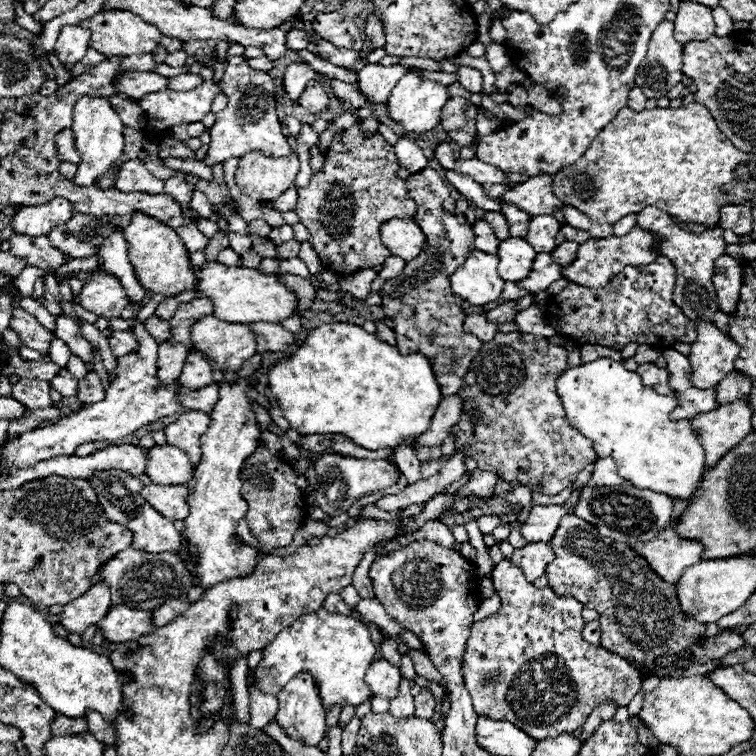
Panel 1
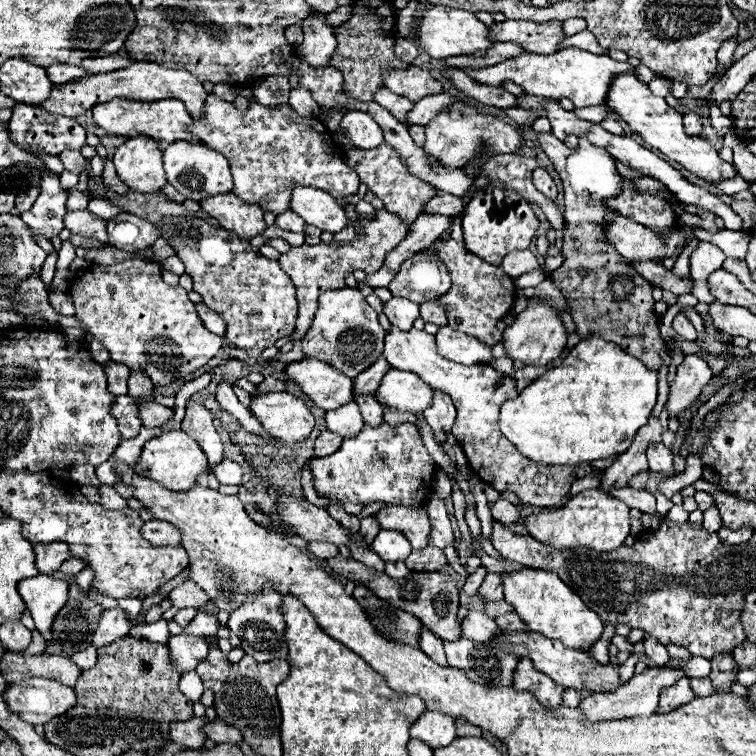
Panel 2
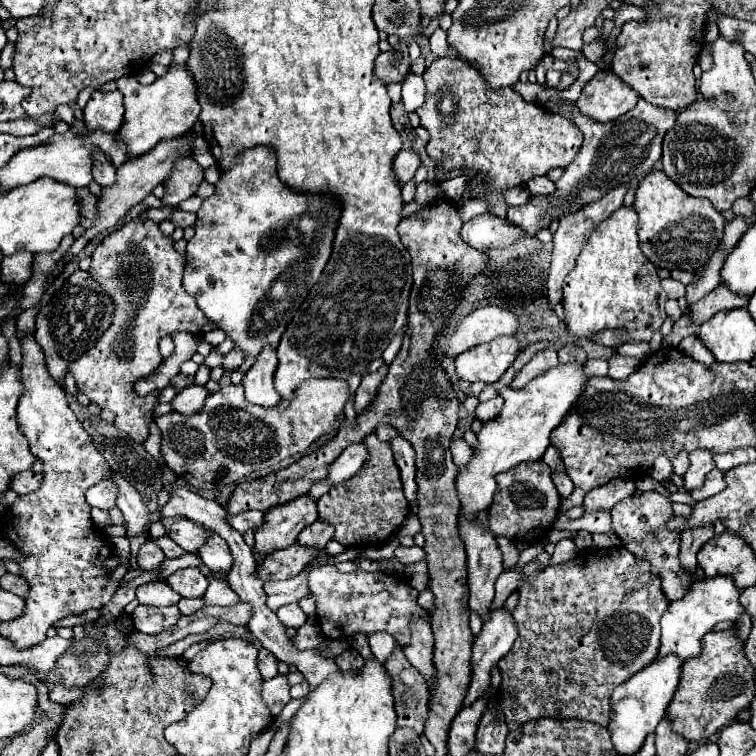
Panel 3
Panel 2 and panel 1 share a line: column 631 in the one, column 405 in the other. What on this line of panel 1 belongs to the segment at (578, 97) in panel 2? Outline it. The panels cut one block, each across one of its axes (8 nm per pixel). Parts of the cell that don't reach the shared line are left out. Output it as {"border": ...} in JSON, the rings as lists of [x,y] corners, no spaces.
{"border":[[[366,64],[358,72],[358,90],[374,104],[386,102],[390,98],[392,88],[406,72],[408,72],[408,66],[404,64],[394,64],[394,66]]]}

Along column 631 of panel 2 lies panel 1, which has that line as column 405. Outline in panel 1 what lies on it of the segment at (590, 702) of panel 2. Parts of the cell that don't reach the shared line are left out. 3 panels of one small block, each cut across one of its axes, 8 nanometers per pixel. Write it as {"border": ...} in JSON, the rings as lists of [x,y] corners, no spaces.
{"border":[[[402,678],[400,692],[390,702],[390,710],[388,712],[392,716],[396,716],[396,718],[410,718],[410,716],[414,716],[414,696],[410,694],[410,684],[408,684],[406,678]]]}

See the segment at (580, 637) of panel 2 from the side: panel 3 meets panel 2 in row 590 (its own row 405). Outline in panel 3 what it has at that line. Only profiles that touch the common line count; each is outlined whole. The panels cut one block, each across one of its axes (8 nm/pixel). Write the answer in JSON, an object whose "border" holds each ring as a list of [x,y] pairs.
{"border":[[[558,364],[530,380],[520,390],[500,390],[500,396],[504,398],[500,416],[482,426],[478,434],[478,450],[468,462],[468,468],[456,476],[460,504],[470,518],[492,504],[496,492],[496,474],[506,472],[520,462],[534,462],[544,456],[546,448],[550,446],[550,432],[560,424],[560,420],[564,420],[578,396],[584,392],[588,380],[590,376],[584,374],[584,364]]]}

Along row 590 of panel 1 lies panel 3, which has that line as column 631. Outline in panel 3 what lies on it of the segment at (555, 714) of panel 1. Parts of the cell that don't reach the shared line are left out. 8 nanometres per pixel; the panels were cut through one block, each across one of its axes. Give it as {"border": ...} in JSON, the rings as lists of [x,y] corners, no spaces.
{"border":[[[654,490],[642,492],[638,496],[628,496],[612,508],[612,526],[614,526],[614,532],[622,538],[624,548],[628,552],[632,552],[638,560],[650,562],[652,574],[656,574],[662,582],[662,590],[664,590],[666,600],[674,602],[674,600],[684,598],[684,594],[690,590],[690,586],[694,582],[704,580],[704,572],[700,568],[696,572],[688,572],[688,570],[684,570],[684,566],[680,566],[680,560],[678,560],[680,532],[668,530],[666,522],[670,518],[674,518],[672,500],[664,498],[662,494],[658,494]]]}

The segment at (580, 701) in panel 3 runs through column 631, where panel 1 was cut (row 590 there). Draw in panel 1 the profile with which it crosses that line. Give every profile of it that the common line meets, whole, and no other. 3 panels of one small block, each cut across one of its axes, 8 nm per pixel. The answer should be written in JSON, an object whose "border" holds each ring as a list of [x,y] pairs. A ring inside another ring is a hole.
{"border":[[[574,514],[564,516],[558,532],[554,534],[554,540],[550,540],[556,558],[552,564],[548,564],[548,568],[544,572],[548,578],[548,586],[554,592],[558,592],[558,596],[572,596],[582,606],[596,610],[600,614],[602,648],[622,656],[644,676],[654,674],[654,676],[662,678],[666,670],[672,670],[672,668],[684,670],[684,668],[692,666],[686,652],[692,644],[700,642],[700,636],[706,630],[706,624],[698,624],[692,616],[682,612],[682,608],[678,604],[676,584],[670,584],[670,582],[666,584],[650,568],[650,564],[646,564],[646,560],[642,556],[638,556],[628,544],[616,544],[614,540],[610,540],[606,536],[598,536],[598,530],[594,526],[592,526],[592,530],[574,530],[574,528],[578,528],[578,518]],[[664,656],[678,656],[678,662],[672,666],[658,666],[656,660],[664,658]]]}

